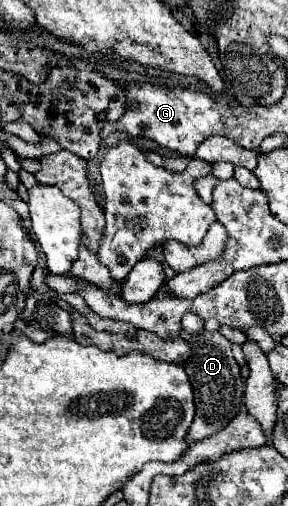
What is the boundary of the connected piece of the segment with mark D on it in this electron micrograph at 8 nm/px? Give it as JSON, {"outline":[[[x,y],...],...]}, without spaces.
{"outline":[[[202,329],[200,333],[190,337],[188,345],[190,345],[190,357],[184,363],[184,371],[190,377],[194,389],[196,417],[186,439],[188,443],[196,443],[226,427],[240,413],[244,381],[240,377],[240,365],[232,355],[232,343],[220,331]]]}

